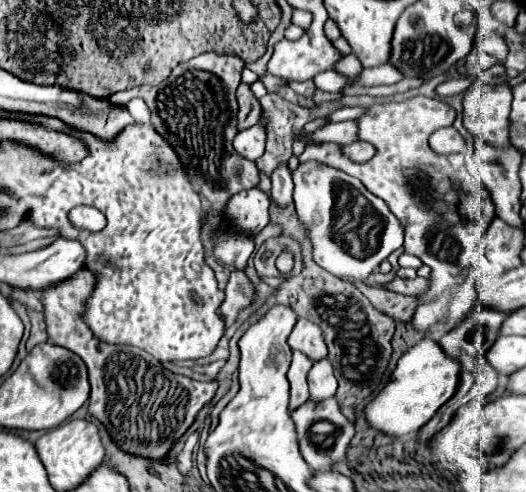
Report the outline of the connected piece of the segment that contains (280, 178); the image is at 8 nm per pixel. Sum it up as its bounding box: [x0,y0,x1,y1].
[271,162,293,206]

